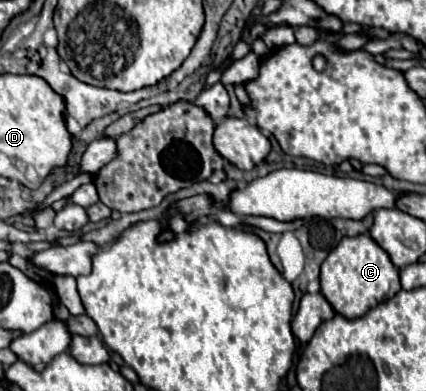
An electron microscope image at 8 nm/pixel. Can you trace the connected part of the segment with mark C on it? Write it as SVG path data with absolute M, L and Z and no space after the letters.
M370 235L346 237L338 243L336 249L330 251L322 263L320 291L336 313L346 319L356 319L378 303L394 297L402 289L398 275L400 273L392 265L388 253Z

